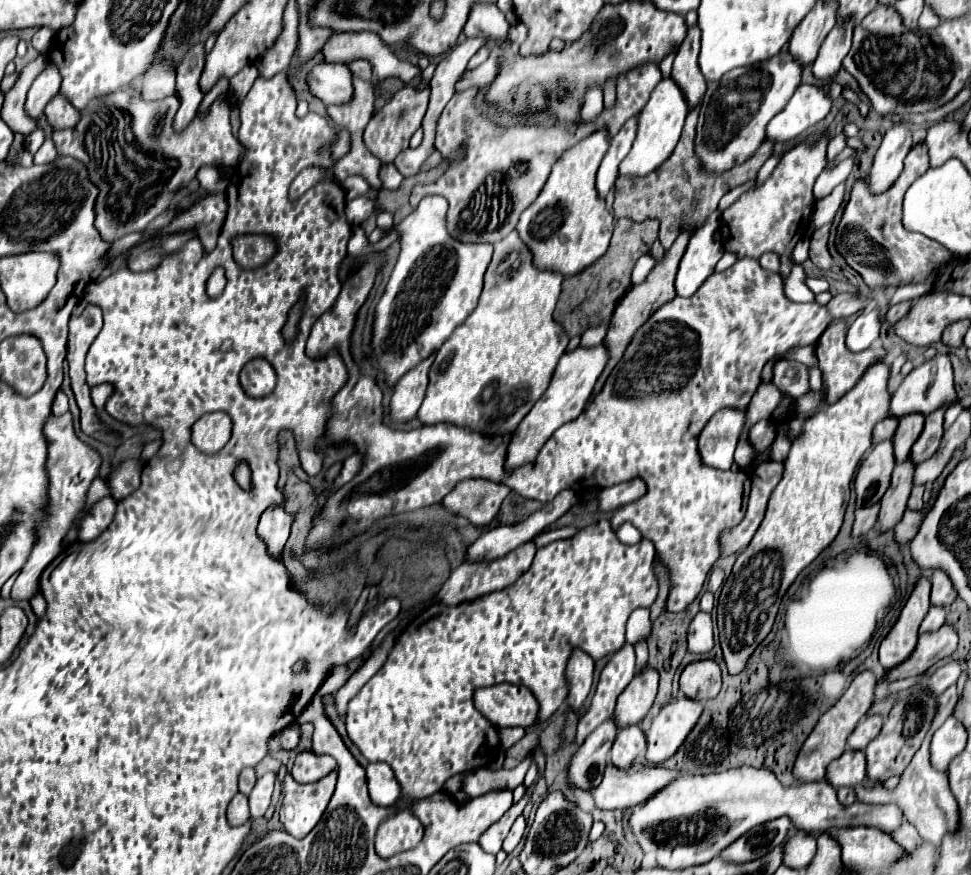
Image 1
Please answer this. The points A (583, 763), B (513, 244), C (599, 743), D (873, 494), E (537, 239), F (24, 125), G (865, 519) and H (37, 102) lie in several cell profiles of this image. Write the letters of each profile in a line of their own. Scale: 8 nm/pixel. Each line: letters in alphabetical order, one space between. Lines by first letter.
A C
B
D
E
F
G
H

